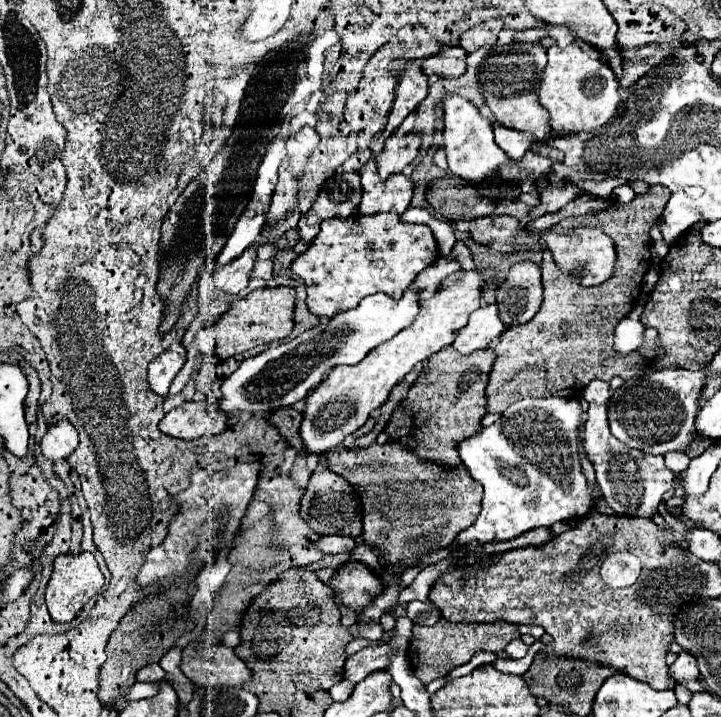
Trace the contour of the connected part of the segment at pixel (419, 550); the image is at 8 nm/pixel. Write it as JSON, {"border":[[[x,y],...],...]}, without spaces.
{"border":[[[388,441],[384,445],[370,445],[366,449],[358,447],[346,447],[340,453],[334,451],[334,455],[328,455],[330,469],[338,475],[342,475],[354,489],[360,493],[364,501],[364,533],[362,539],[364,543],[378,547],[382,555],[390,563],[400,563],[400,565],[416,565],[418,557],[426,555],[426,543],[428,545],[448,545],[458,531],[470,527],[482,509],[482,485],[466,471],[466,465],[444,465],[436,461],[428,461],[418,457],[410,447],[404,447],[398,441]]]}

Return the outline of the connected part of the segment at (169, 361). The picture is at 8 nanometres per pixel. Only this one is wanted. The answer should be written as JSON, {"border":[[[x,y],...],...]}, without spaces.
{"border":[[[176,337],[176,341],[150,363],[148,367],[150,389],[166,399],[170,383],[178,375],[178,371],[184,367],[184,363],[186,363],[186,349],[182,345],[182,339]]]}

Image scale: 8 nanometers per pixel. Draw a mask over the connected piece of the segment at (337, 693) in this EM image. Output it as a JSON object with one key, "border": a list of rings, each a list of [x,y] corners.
{"border":[[[342,679],[338,685],[334,685],[334,687],[330,689],[330,697],[332,697],[334,701],[346,701],[346,699],[350,697],[352,689],[354,689],[354,685],[352,685],[350,681]]]}

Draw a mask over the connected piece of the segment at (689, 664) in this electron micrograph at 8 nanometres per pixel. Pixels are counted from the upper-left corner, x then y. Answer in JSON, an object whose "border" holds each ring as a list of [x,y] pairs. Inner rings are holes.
{"border":[[[680,651],[678,653],[678,659],[674,661],[674,665],[670,665],[670,675],[676,679],[676,683],[688,687],[690,691],[700,691],[704,687],[700,687],[700,671],[696,667],[696,659],[694,655],[686,653],[686,651]]]}

